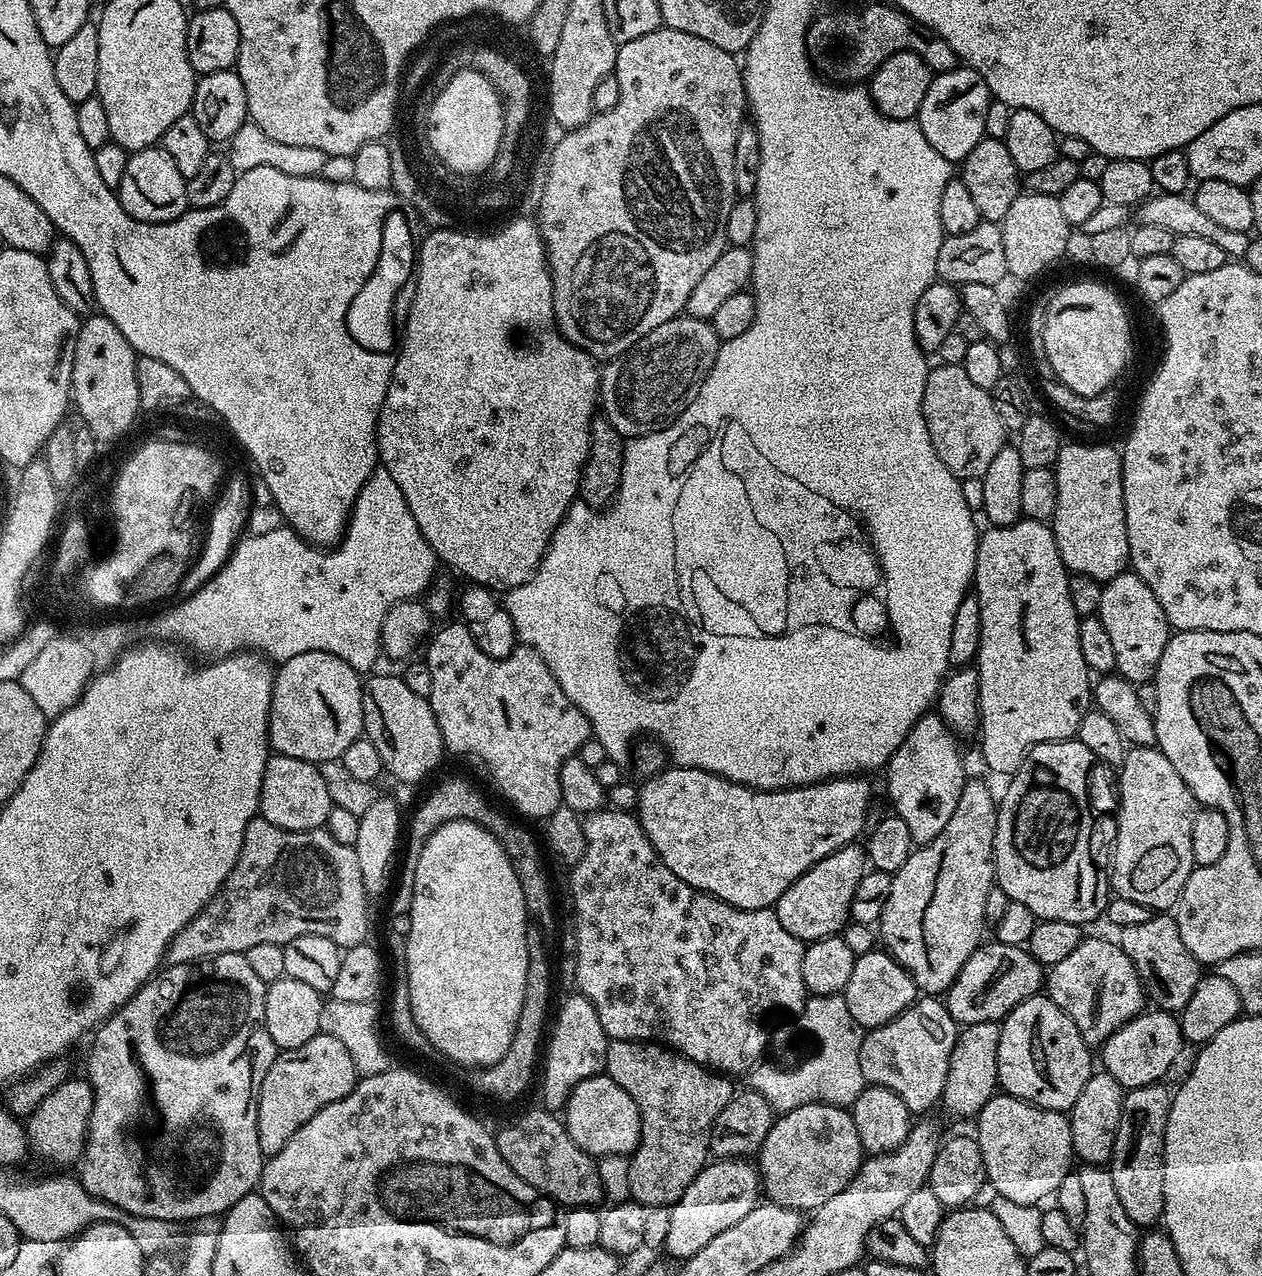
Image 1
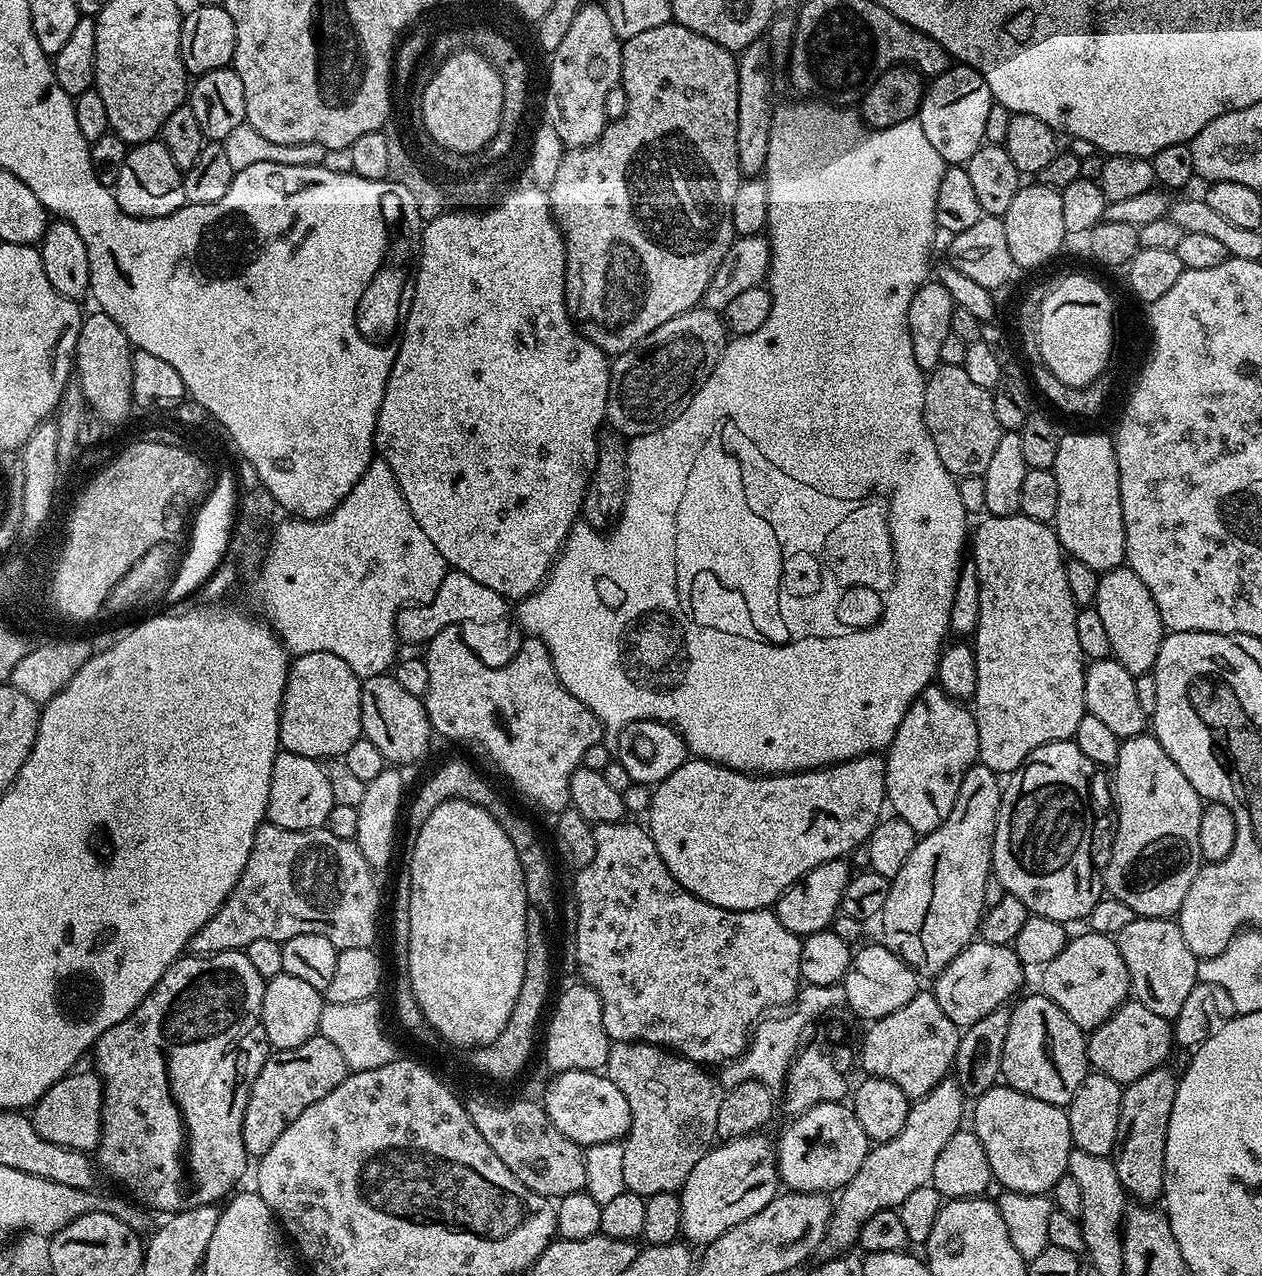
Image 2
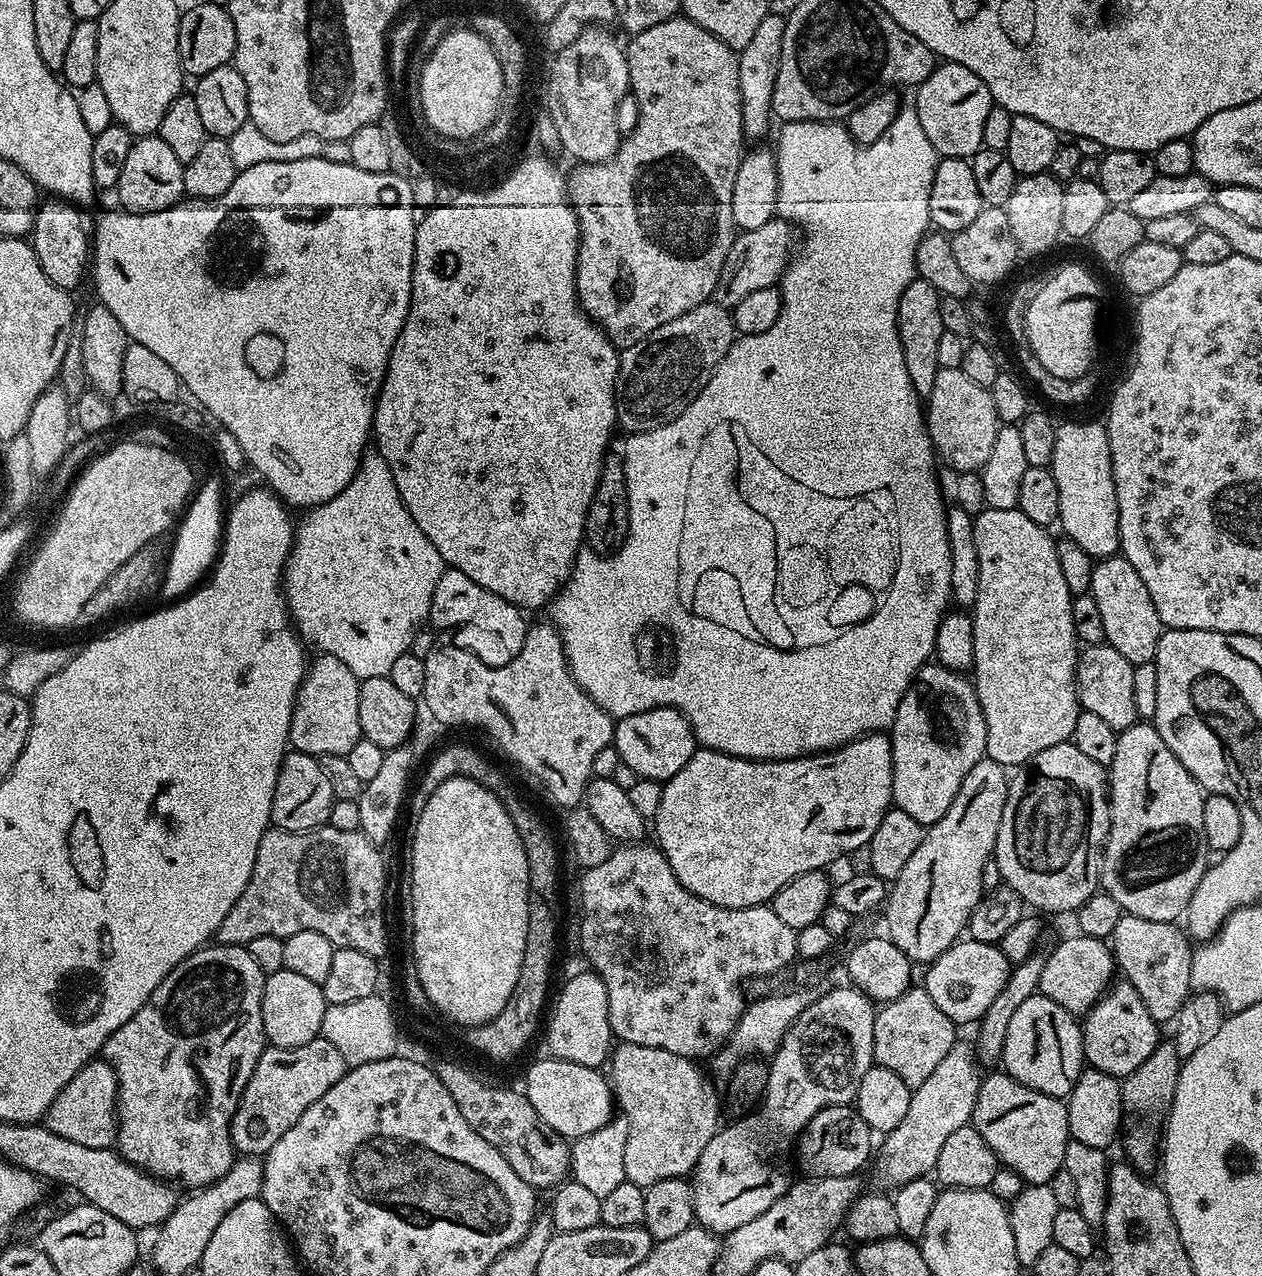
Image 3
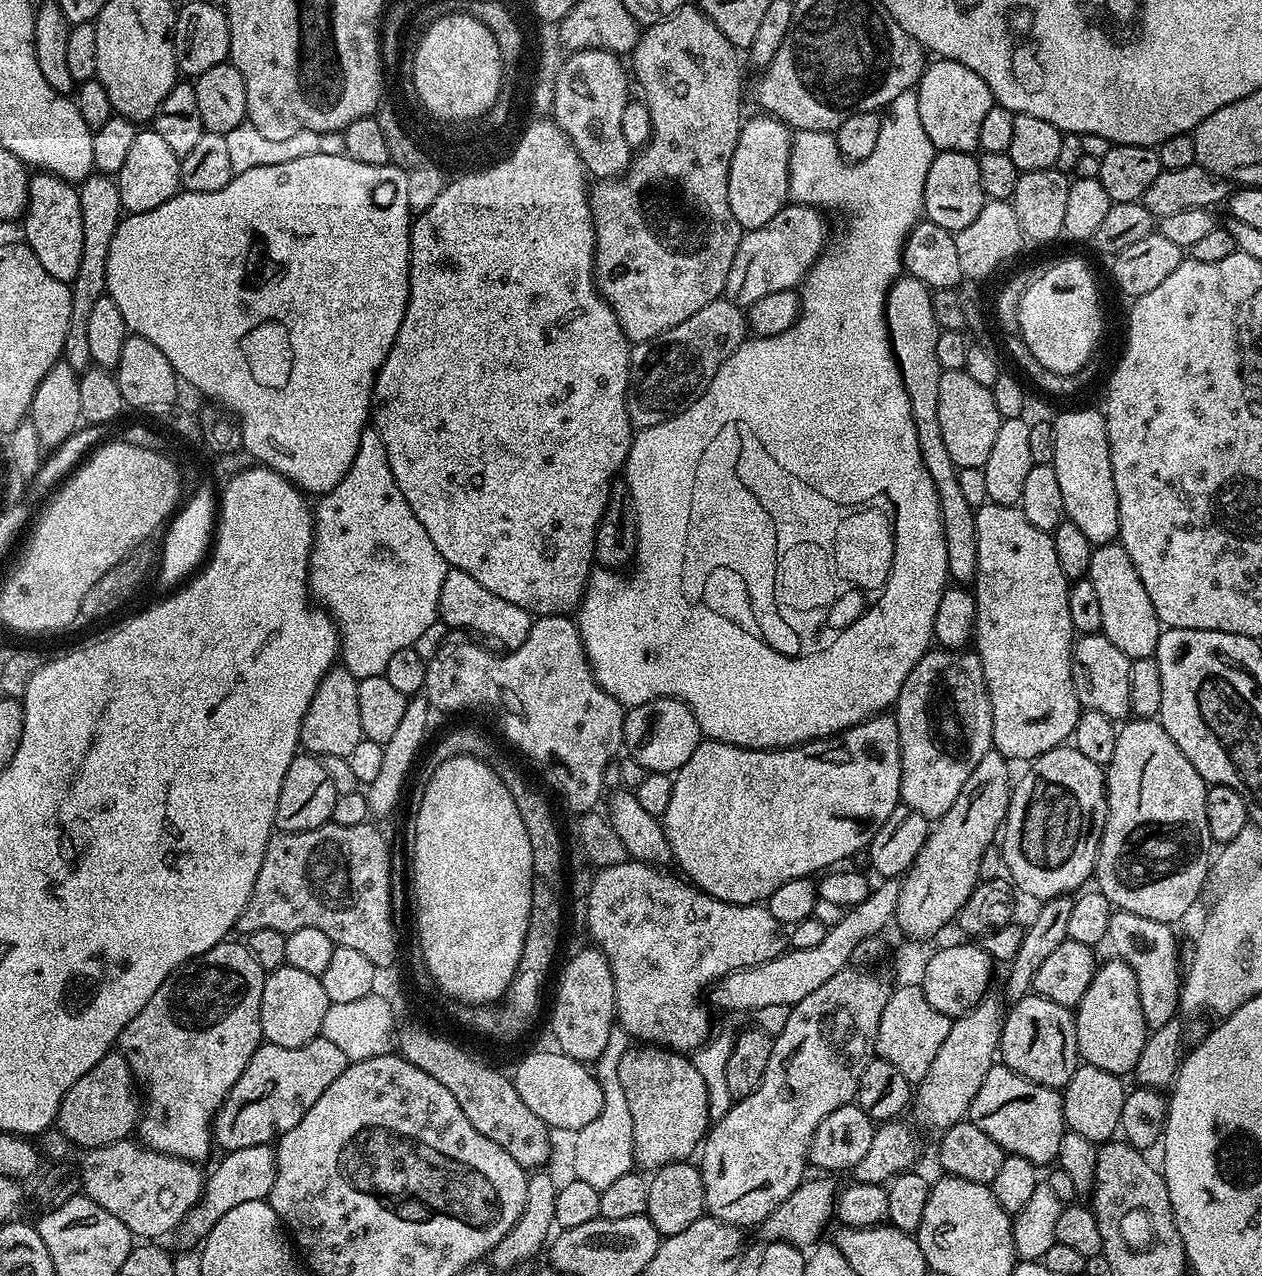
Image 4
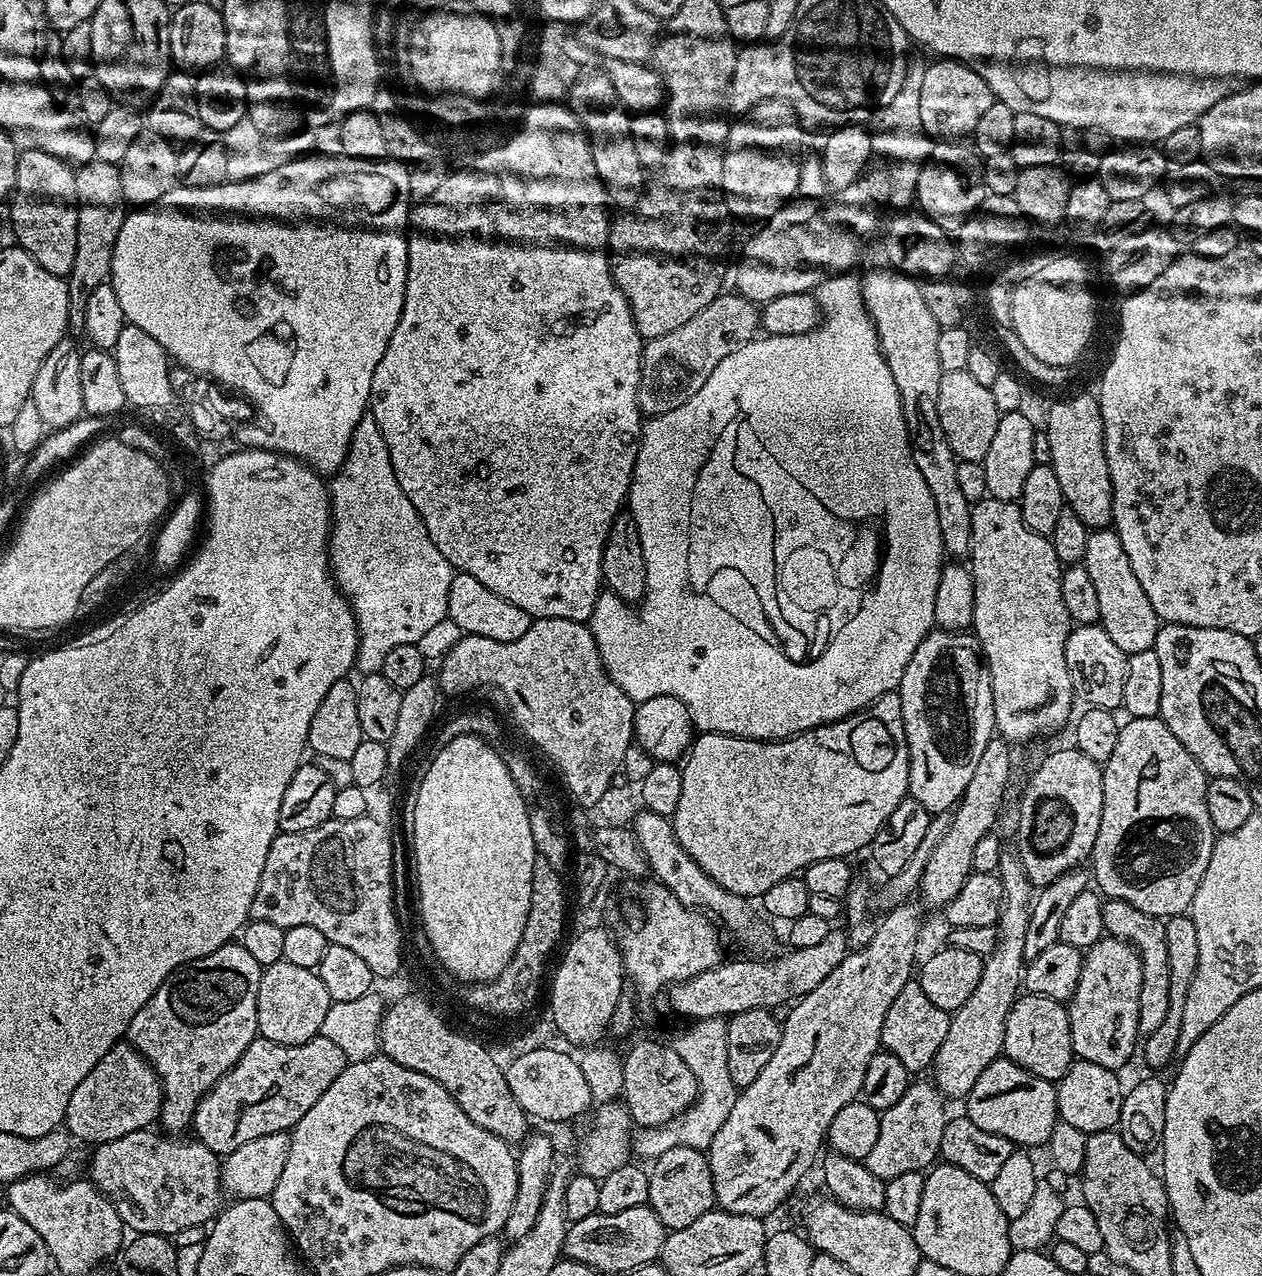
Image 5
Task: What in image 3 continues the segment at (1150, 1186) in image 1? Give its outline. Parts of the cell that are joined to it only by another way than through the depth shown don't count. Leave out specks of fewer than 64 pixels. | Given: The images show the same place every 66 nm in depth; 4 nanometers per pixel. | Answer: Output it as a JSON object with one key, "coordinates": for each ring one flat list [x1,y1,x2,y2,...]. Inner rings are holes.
{"coordinates":[[1161,1042,1129,1076,1123,1077,1120,1085,1125,1115,1122,1121,1122,1144,1127,1163,1137,1172,1152,1174,1158,1168,1158,1141,1162,1136,1162,1118,1172,1110,1174,1094,1178,1090,1178,1078,1182,1059,1172,1042]]}

